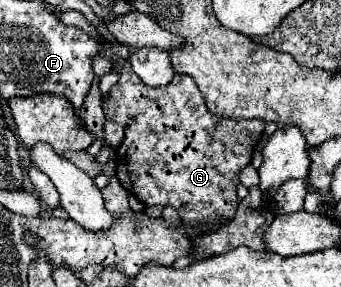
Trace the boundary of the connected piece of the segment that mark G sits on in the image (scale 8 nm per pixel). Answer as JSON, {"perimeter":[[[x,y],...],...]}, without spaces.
{"perimeter":[[[104,39],[100,45],[100,55],[108,57],[114,69],[118,69],[120,73],[120,81],[110,89],[110,97],[106,97],[102,107],[106,117],[120,123],[126,131],[126,137],[116,151],[116,177],[120,179],[124,189],[148,207],[174,207],[188,225],[196,225],[202,233],[220,229],[220,219],[232,219],[236,213],[238,173],[252,161],[254,147],[260,141],[266,123],[260,119],[232,121],[210,113],[196,83],[188,75],[176,73],[174,79],[164,87],[150,89],[146,85],[140,85],[140,79],[136,77],[136,73],[132,73],[130,63],[116,57]]]}

